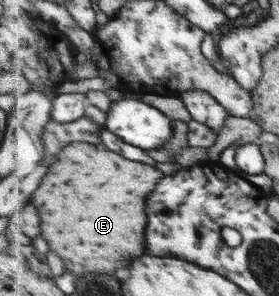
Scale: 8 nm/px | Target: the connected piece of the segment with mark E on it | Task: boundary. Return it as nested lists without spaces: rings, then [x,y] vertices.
[[[89,142],[70,143],[63,149],[63,153],[59,155],[59,161],[53,163],[51,167],[51,175],[47,175],[41,183],[41,189],[33,195],[33,203],[39,207],[41,217],[43,217],[43,237],[49,239],[49,245],[53,251],[57,251],[63,259],[69,271],[73,271],[75,275],[83,275],[83,273],[115,273],[115,269],[119,267],[129,267],[129,263],[135,257],[141,257],[145,253],[145,227],[147,227],[147,213],[145,213],[145,205],[147,205],[147,197],[149,193],[157,187],[157,183],[165,177],[163,171],[159,171],[157,167],[145,165],[145,163],[137,163],[137,161],[129,161],[119,153],[113,153],[109,149],[105,149],[105,145],[94,144]]]

